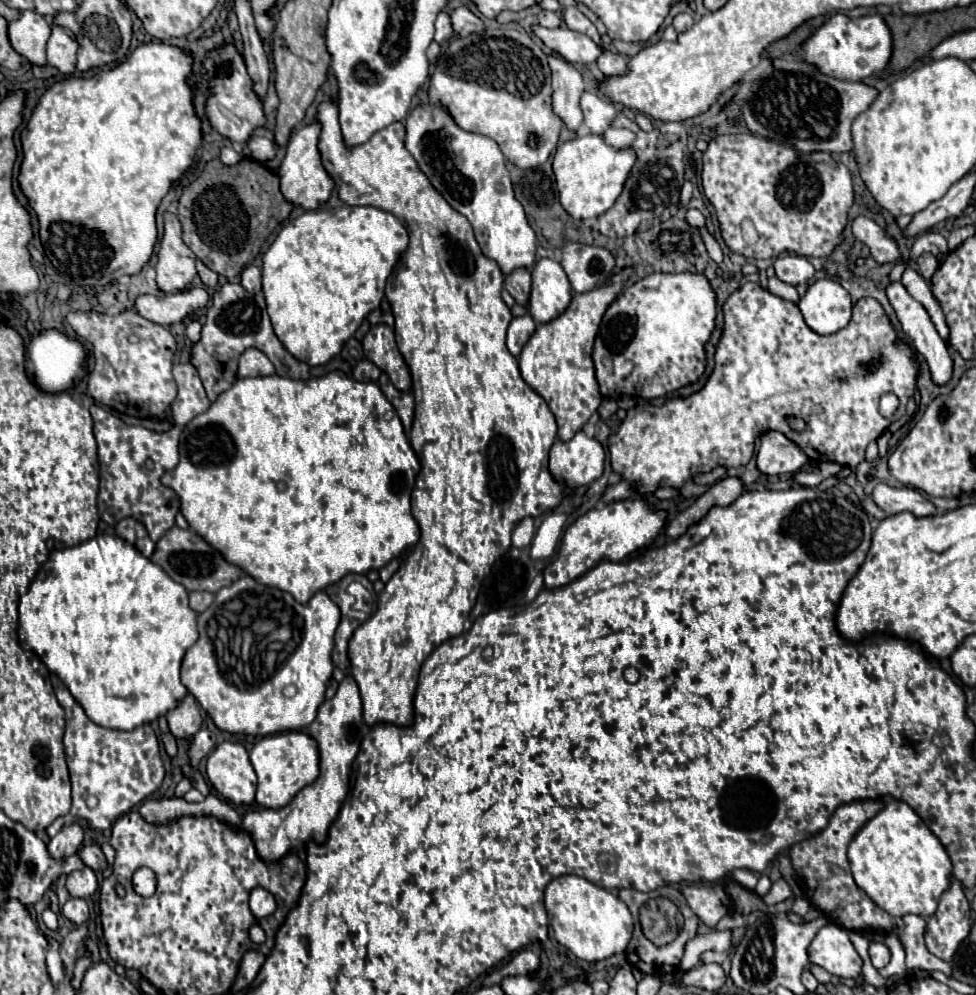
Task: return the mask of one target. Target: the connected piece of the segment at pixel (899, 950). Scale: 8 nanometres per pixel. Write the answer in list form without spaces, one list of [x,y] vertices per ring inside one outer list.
[[[883,936],[883,940],[887,942],[889,950],[891,950],[891,962],[879,970],[879,974],[883,978],[891,978],[891,976],[905,976],[907,974],[907,966],[905,966],[905,952],[903,952],[903,944],[899,944],[897,936]]]

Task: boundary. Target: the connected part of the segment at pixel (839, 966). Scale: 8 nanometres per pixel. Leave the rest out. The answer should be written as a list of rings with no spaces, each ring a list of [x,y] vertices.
[[[837,924],[823,926],[809,944],[809,960],[833,976],[855,978],[861,974],[861,958],[855,952],[847,930]]]

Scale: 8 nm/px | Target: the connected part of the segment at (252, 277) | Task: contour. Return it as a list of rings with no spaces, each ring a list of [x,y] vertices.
[[[247,266],[241,274],[241,284],[247,292],[261,292],[261,270],[257,266]]]

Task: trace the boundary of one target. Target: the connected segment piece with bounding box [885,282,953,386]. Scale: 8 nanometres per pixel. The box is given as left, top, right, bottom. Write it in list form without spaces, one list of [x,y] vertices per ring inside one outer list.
[[[891,282],[891,284],[887,284],[885,292],[887,292],[887,298],[889,298],[889,302],[893,304],[893,308],[895,308],[895,312],[897,312],[897,316],[899,316],[901,324],[903,324],[905,334],[913,340],[915,348],[925,356],[925,360],[927,360],[927,364],[929,364],[929,372],[931,372],[933,384],[935,384],[935,386],[947,386],[947,384],[951,382],[951,376],[953,376],[953,360],[951,360],[951,356],[949,356],[949,350],[947,350],[945,342],[939,338],[939,334],[937,334],[937,330],[935,330],[935,326],[933,326],[933,322],[931,322],[927,310],[923,308],[923,304],[919,304],[917,300],[913,300],[913,298],[907,294],[907,290],[905,290],[905,286],[903,286],[901,282]]]

